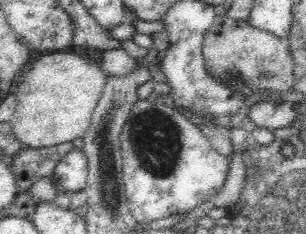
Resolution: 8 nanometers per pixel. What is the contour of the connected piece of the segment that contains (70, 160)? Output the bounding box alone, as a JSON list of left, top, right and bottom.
[54,149,87,192]

